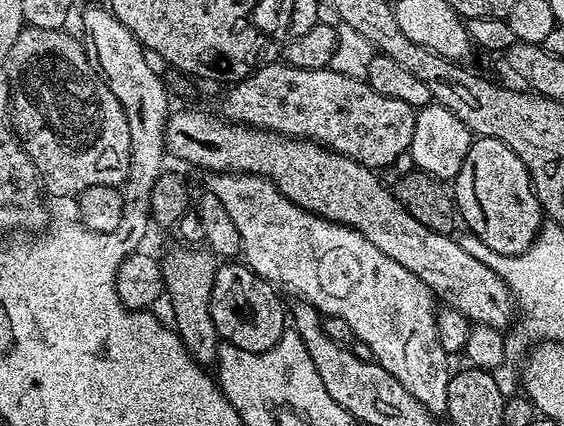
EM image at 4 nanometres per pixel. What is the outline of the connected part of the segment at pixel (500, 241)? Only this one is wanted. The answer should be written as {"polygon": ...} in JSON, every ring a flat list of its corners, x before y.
{"polygon":[[477,137,474,140,455,178,455,200,460,220,469,228,466,230,499,255,527,251,541,231,543,210,529,184,527,167,499,139]]}

